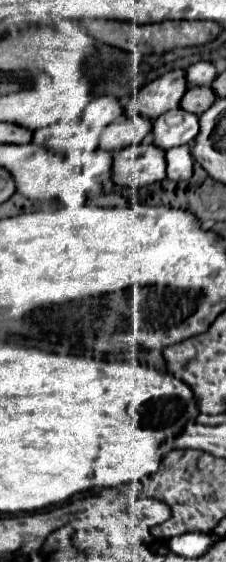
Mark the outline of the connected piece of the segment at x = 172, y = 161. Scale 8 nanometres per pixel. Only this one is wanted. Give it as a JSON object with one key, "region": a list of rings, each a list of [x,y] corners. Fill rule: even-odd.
{"region":[[[190,145],[184,147],[172,147],[166,151],[166,175],[172,181],[184,181],[192,177],[194,159],[190,155]]]}

